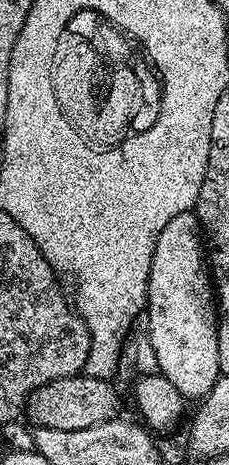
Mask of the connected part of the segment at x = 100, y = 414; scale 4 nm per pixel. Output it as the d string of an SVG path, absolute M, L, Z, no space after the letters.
M84 374L47 382L47 386L39 386L39 390L29 396L28 423L47 430L87 430L108 420L116 420L119 416L117 407L120 406L121 400L113 386L108 380Z

